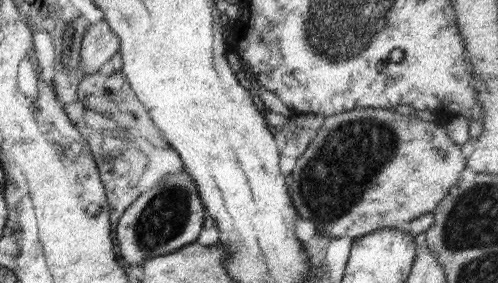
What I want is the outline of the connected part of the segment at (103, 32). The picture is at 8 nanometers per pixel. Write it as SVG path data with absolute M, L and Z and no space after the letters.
M106 21L91 24L84 34L80 52L83 73L96 74L109 69L110 59L119 52L120 40Z

